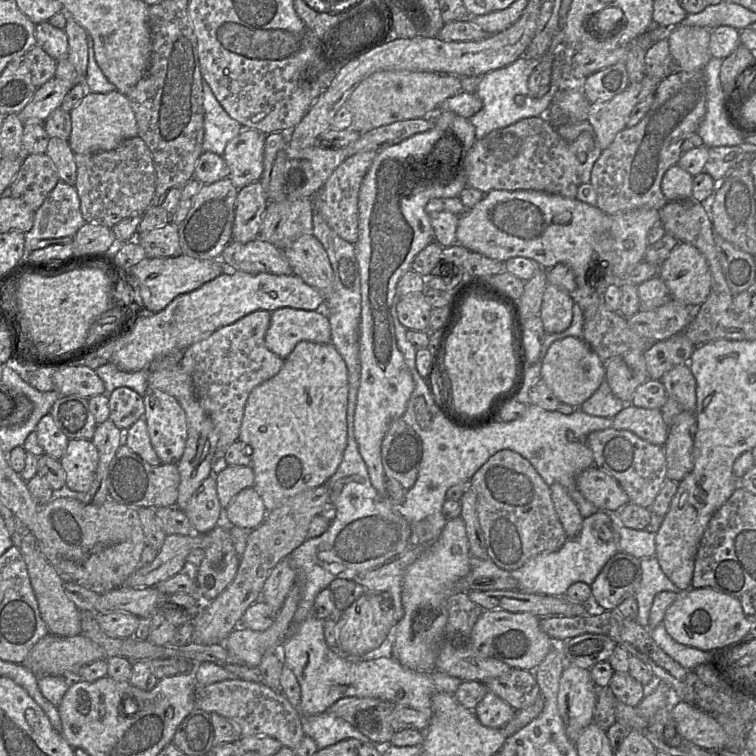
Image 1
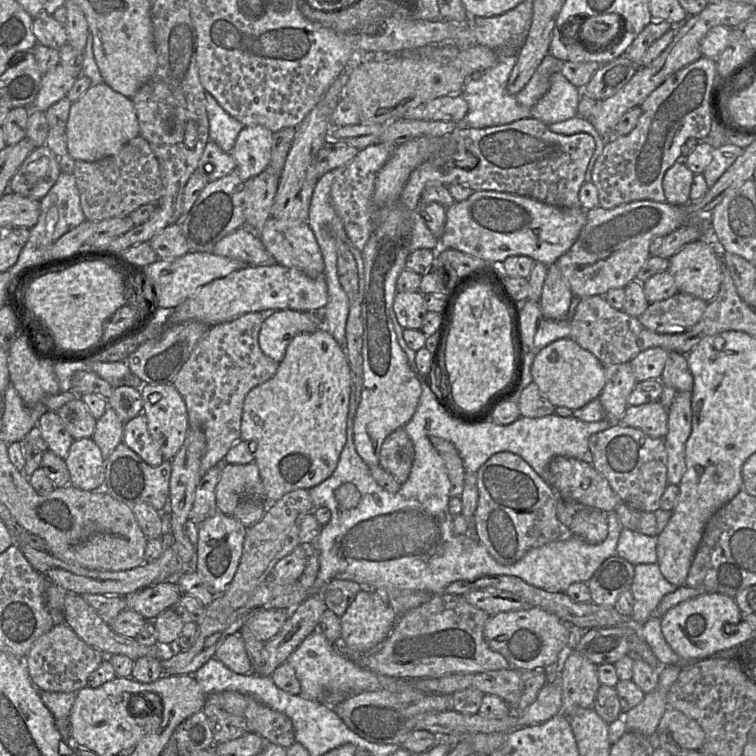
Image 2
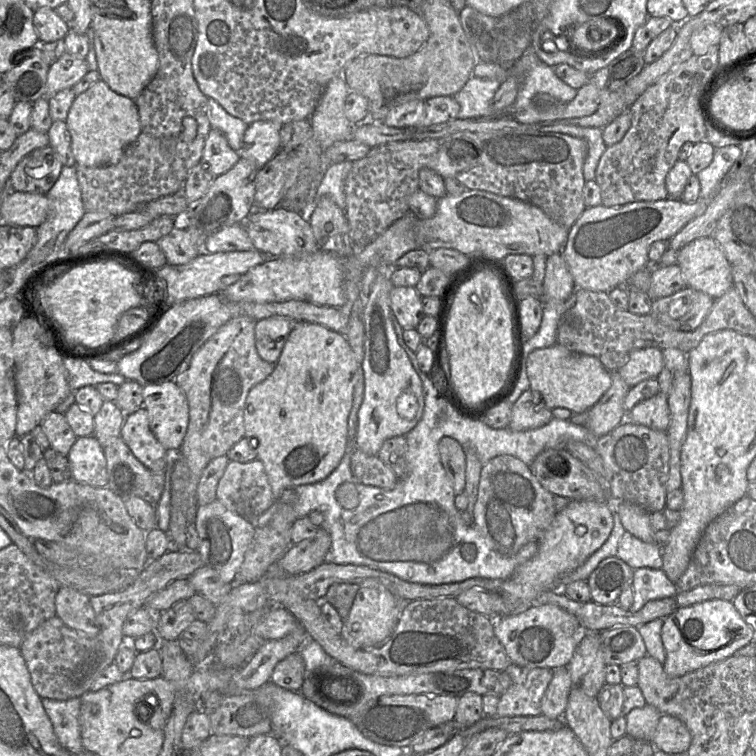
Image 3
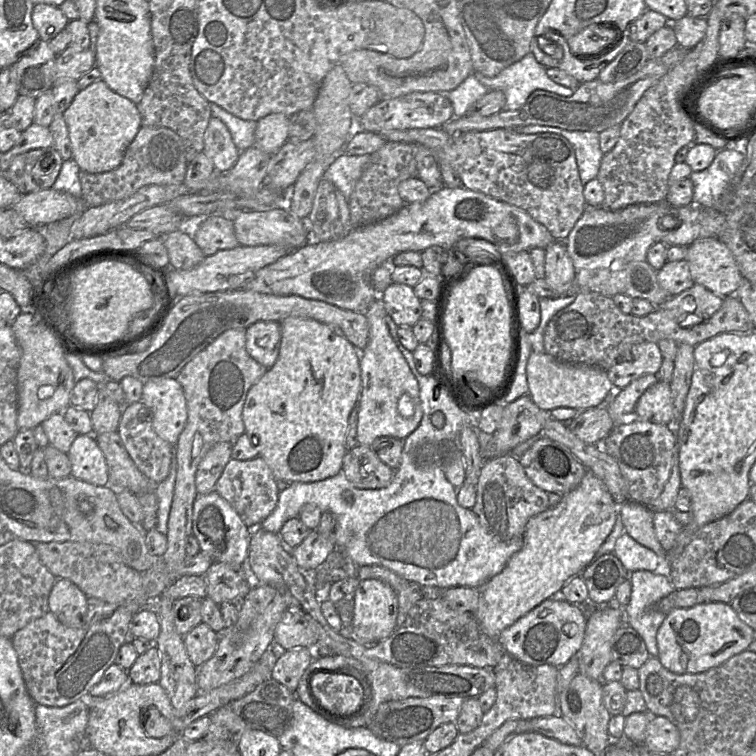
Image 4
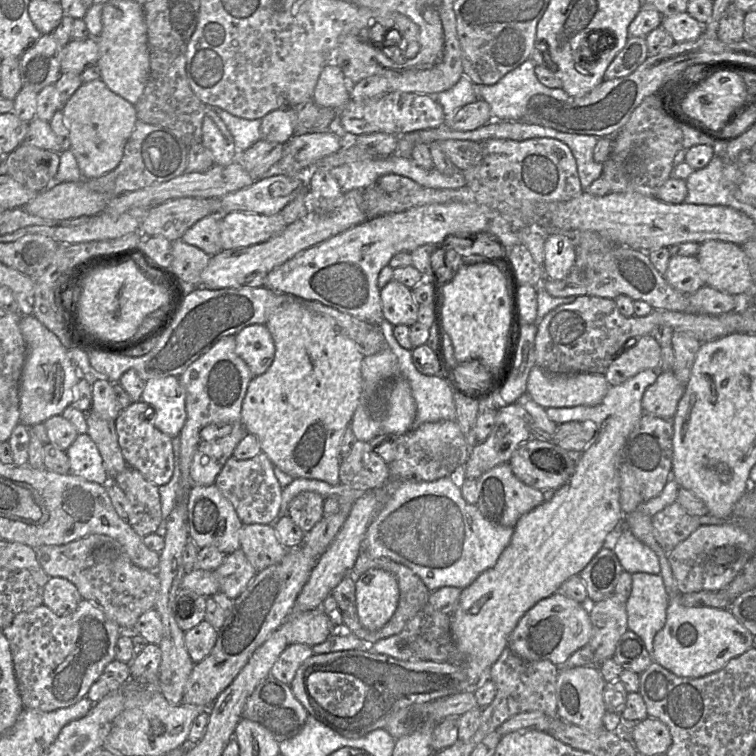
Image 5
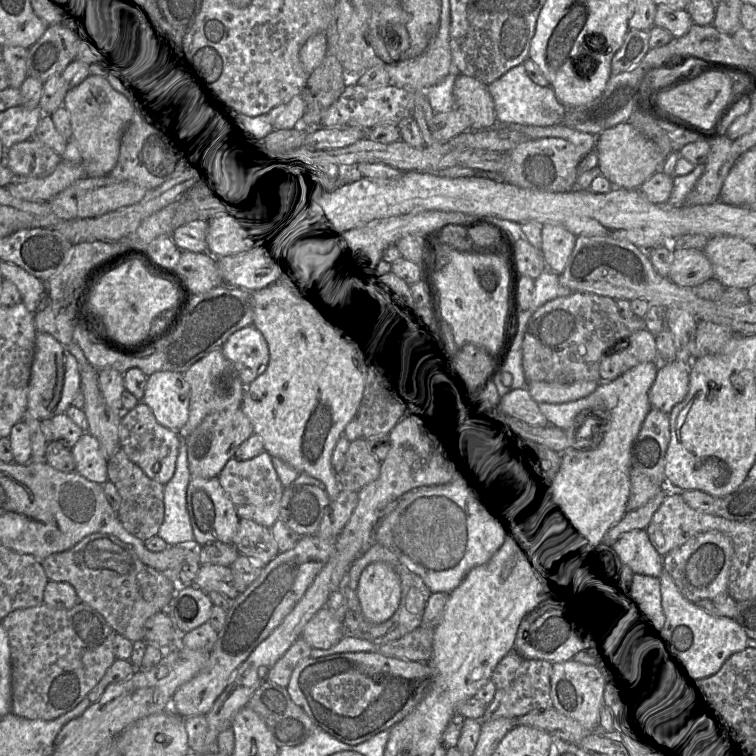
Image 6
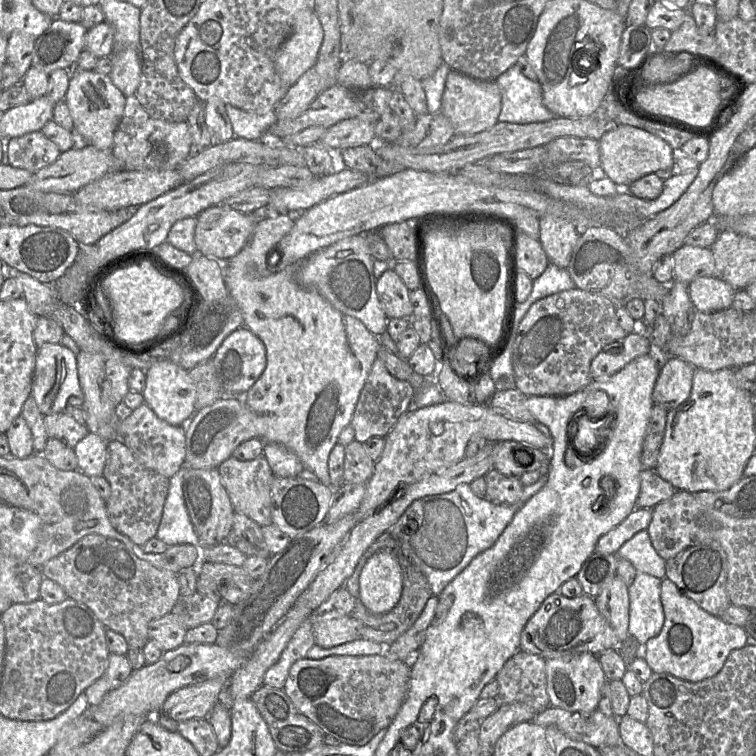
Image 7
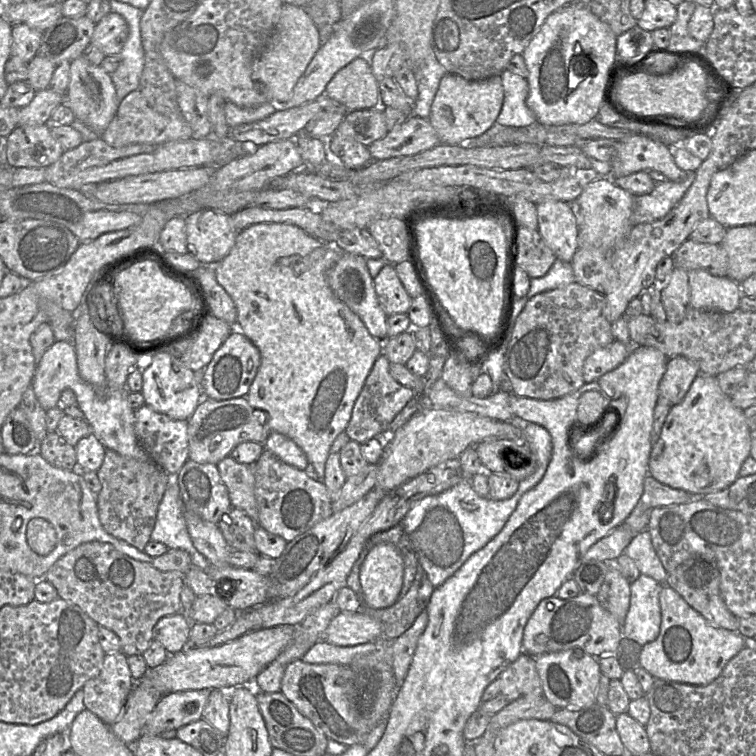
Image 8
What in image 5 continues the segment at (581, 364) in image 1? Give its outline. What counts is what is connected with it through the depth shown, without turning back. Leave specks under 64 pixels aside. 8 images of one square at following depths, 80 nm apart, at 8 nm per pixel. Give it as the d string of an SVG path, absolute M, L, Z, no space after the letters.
M537 365L527 381L527 393L545 409L597 405L610 387L603 374L551 374Z

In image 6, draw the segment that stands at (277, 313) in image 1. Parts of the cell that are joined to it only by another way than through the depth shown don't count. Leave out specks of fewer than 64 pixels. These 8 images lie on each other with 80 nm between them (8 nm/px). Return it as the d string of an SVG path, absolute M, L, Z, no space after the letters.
M253 325L243 327L231 334L221 350L233 364L244 386L248 386L268 366L267 341Z

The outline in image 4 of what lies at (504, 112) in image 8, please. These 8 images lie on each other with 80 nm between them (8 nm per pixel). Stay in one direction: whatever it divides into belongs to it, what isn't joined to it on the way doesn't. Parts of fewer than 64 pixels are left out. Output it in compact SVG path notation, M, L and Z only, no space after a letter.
M532 52L494 77L485 77L478 72L472 74L489 91L502 91L506 98L503 109L509 111L520 109L535 90L545 90L563 97L570 97L574 93L572 89L551 80Z

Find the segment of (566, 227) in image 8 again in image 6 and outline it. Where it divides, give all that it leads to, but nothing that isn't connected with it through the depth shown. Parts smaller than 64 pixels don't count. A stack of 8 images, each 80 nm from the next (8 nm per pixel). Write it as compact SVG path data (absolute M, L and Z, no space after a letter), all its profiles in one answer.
M542 225L541 252L547 268L561 275L576 244L576 236L562 226Z

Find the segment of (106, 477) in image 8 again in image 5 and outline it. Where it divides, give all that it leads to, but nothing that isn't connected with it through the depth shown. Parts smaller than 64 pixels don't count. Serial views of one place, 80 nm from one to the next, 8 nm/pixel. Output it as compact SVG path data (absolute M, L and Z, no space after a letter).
M131 466L111 481L121 488L129 501L126 521L132 529L142 538L155 533L162 520L159 487Z

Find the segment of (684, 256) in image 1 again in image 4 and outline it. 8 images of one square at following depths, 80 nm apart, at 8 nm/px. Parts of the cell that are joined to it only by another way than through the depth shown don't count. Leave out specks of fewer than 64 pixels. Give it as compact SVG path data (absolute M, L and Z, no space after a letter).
M717 237L699 239L689 245L684 260L689 264L690 273L695 284L703 285L720 297L736 294L742 283L743 276L731 250Z

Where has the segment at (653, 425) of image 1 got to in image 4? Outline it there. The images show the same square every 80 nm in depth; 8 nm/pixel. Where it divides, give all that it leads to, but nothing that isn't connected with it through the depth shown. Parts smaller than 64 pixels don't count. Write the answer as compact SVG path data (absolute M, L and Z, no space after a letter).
M658 381L642 394L636 403L634 417L663 425L671 425L674 405L670 383Z

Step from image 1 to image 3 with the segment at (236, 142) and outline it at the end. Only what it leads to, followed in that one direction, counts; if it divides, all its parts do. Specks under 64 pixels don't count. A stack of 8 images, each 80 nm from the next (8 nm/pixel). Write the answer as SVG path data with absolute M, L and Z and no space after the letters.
M259 120L248 125L243 138L240 157L253 161L262 168L280 150L282 124L272 120Z

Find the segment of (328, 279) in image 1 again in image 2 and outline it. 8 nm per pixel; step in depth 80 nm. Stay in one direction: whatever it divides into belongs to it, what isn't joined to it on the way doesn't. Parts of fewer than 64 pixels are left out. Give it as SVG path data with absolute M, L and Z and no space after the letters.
M269 217L257 234L277 263L296 268L312 279L324 274L324 259L308 221Z

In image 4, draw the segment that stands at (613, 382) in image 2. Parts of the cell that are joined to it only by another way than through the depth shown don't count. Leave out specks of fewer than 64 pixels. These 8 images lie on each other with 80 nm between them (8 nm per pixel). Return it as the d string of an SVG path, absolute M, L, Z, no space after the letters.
M607 402L579 412L574 419L566 424L568 429L585 443L600 444L614 428Z

